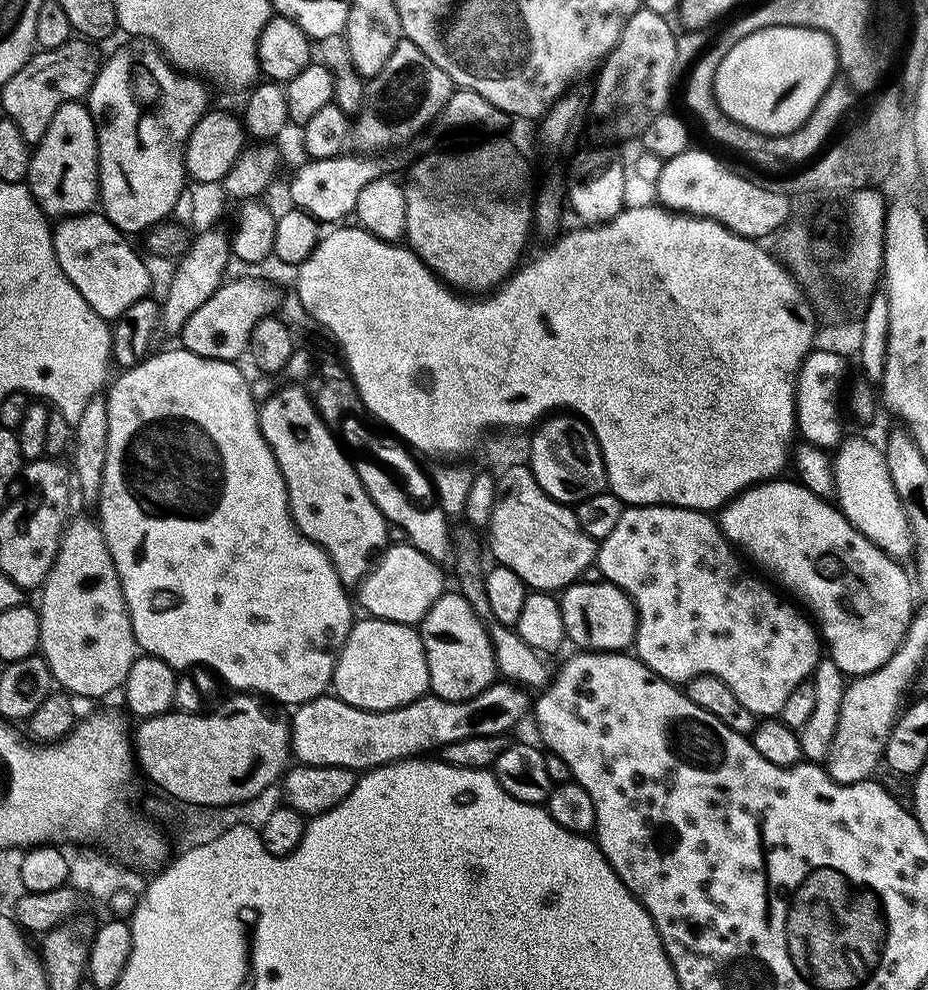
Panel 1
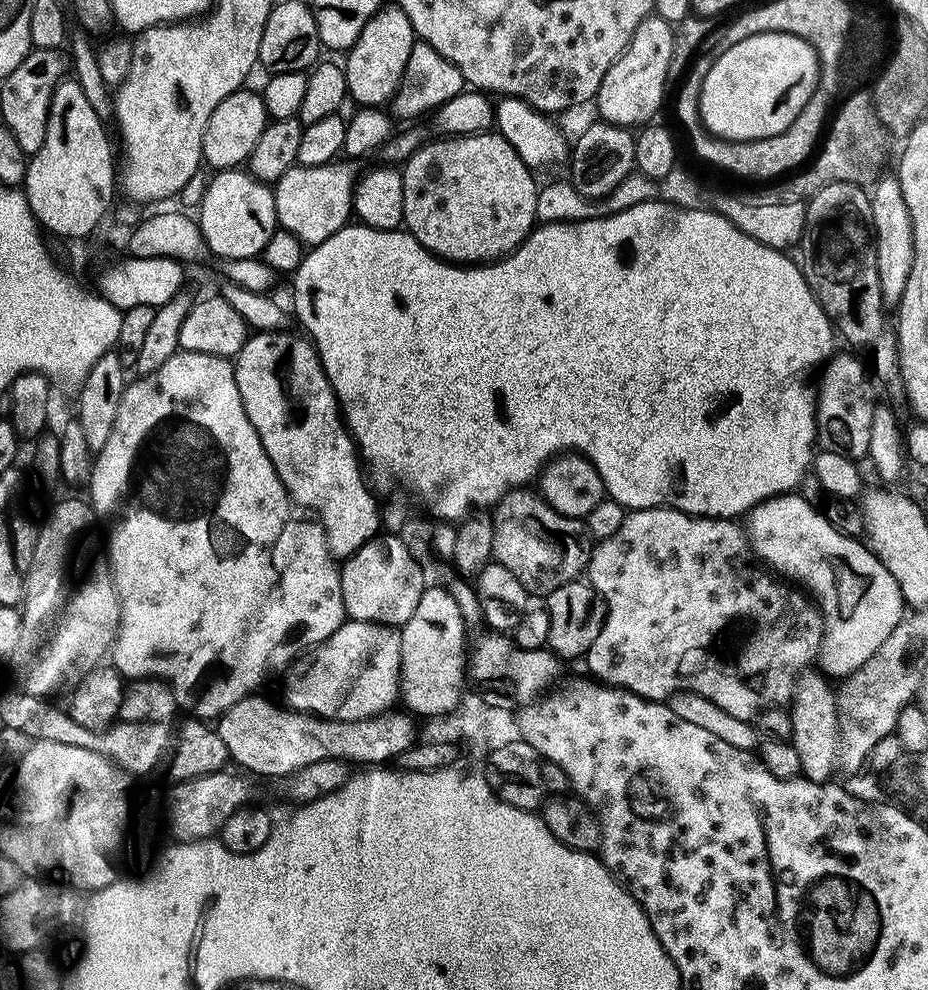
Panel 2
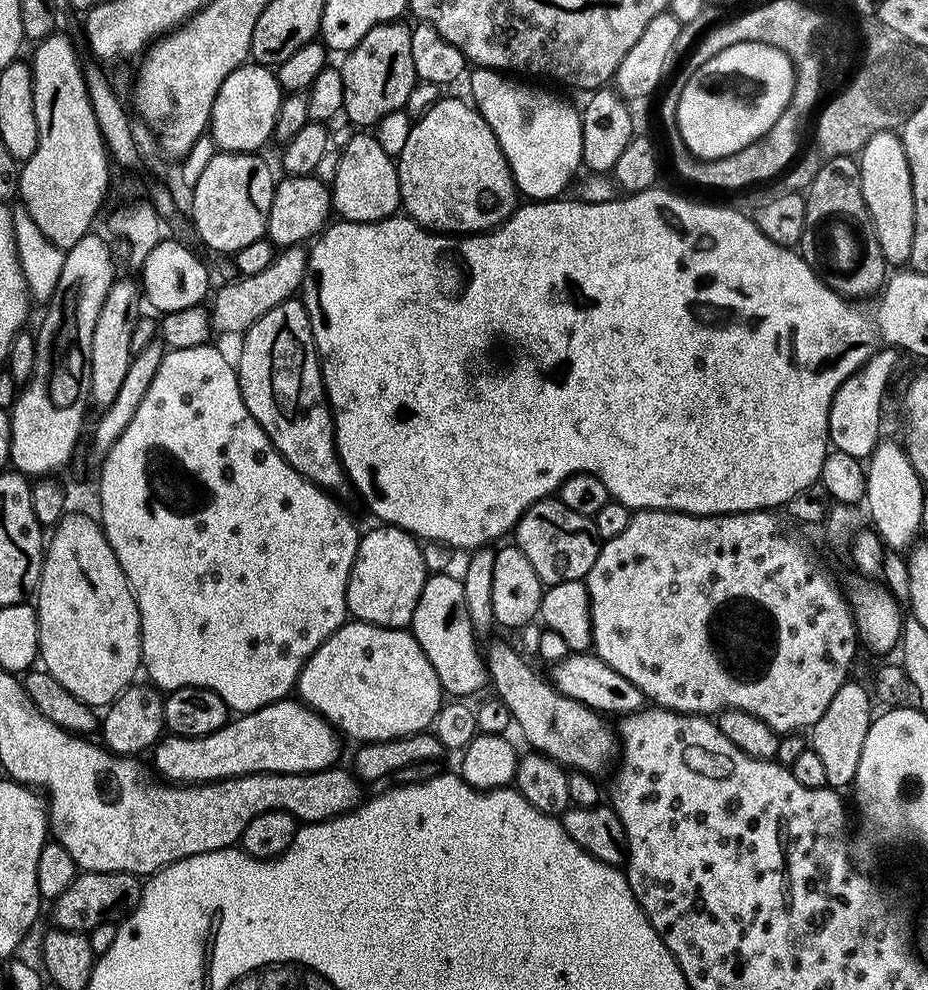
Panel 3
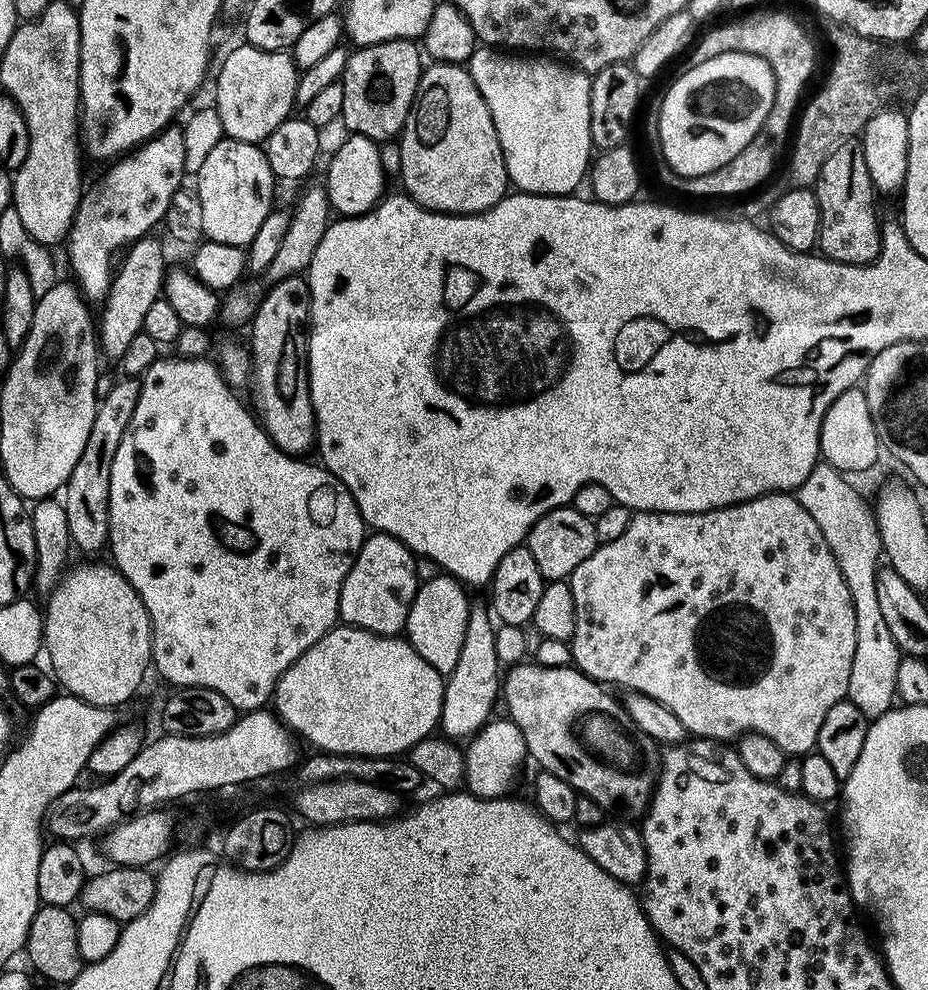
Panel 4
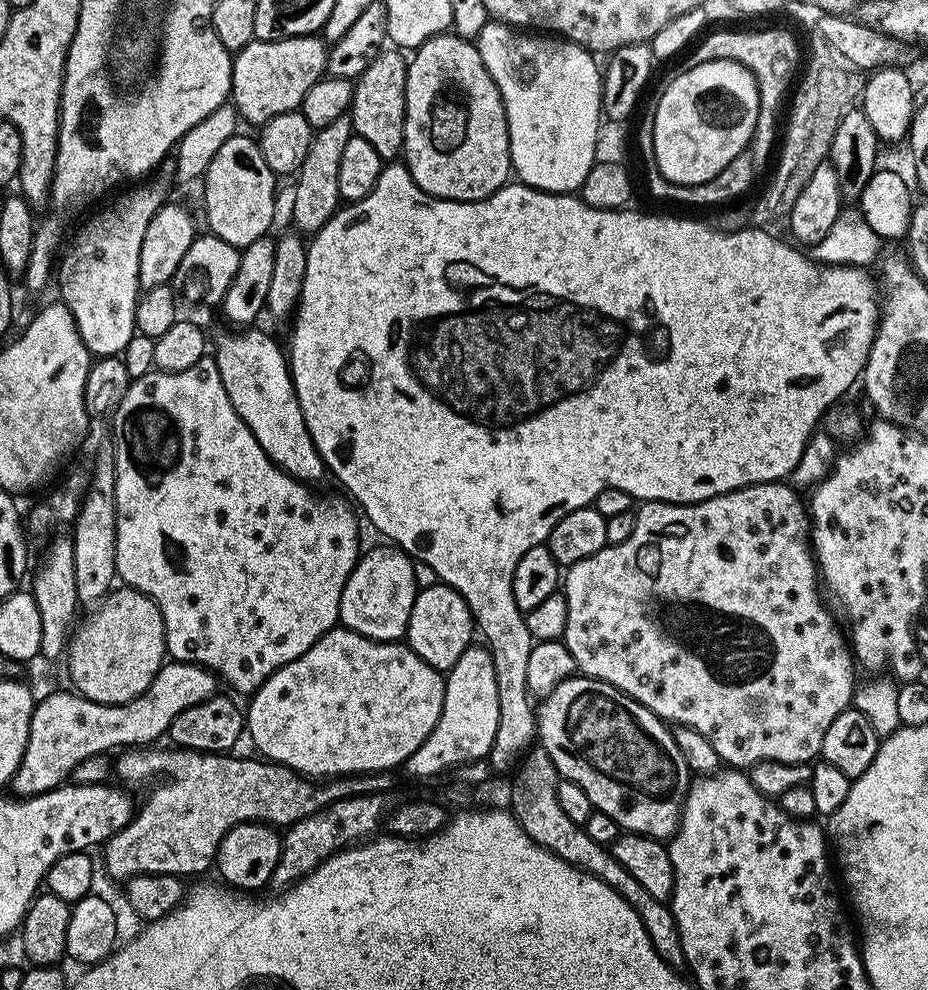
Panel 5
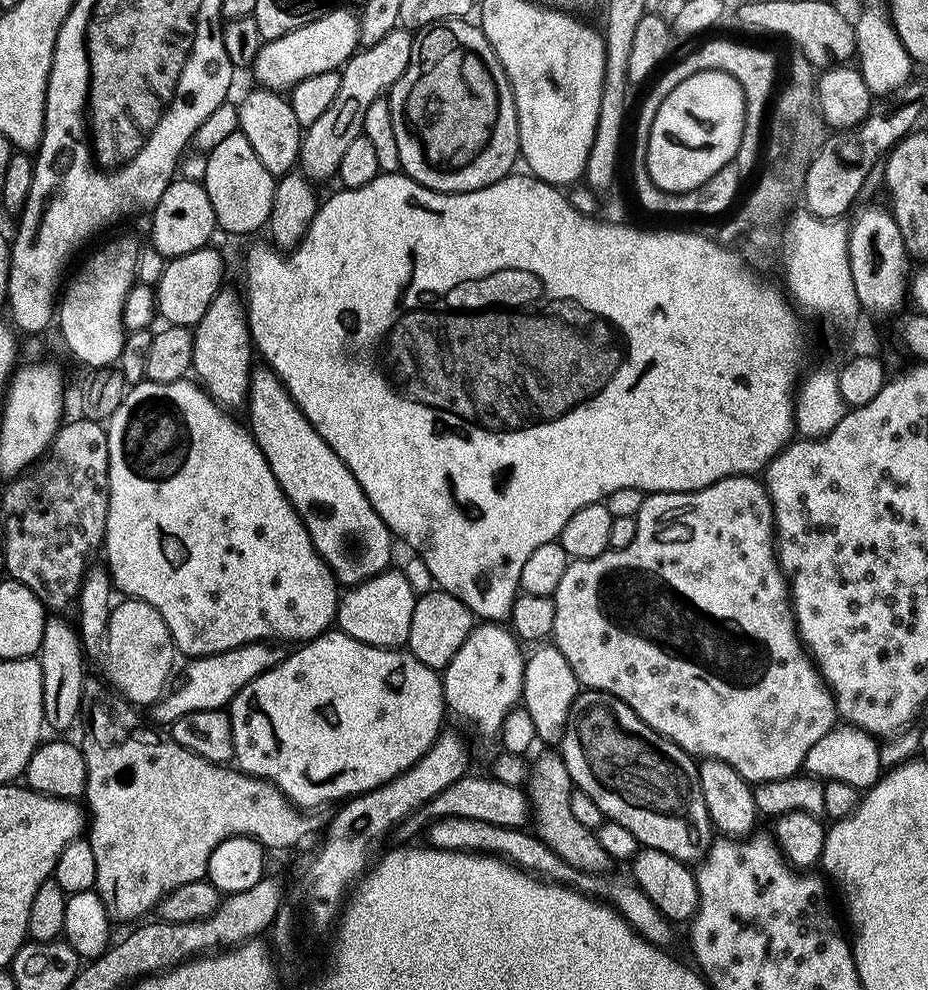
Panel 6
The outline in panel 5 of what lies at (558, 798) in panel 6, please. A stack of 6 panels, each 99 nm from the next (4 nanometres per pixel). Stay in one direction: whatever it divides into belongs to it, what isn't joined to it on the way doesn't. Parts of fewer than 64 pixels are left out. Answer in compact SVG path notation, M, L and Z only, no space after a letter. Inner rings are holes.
M538 746L531 749L523 757L514 775L516 776L510 790L510 811L526 834L530 835L531 840L550 849L566 863L598 877L622 894L642 918L643 925L646 926L647 933L650 934L660 954L666 956L668 962L674 966L679 965L680 961L683 963L686 958L683 940L676 928L676 920L672 916L671 909L663 901L647 893L622 866L619 866L607 847L594 842L581 825L570 821L570 818L563 813L557 796L560 775L544 748Z

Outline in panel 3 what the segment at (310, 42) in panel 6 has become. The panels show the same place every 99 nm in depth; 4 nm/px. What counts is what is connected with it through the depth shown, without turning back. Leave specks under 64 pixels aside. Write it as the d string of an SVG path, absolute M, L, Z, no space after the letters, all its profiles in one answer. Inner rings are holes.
M245 62L222 82L212 103L210 139L221 152L255 153L276 130L276 115L280 109L282 89L271 67Z

